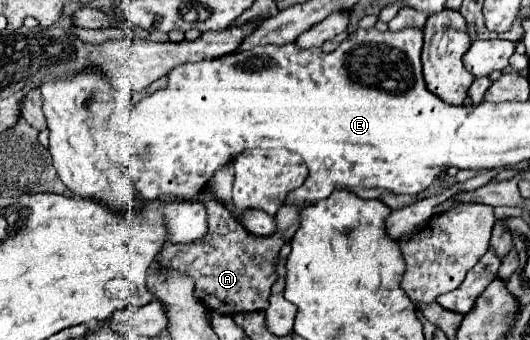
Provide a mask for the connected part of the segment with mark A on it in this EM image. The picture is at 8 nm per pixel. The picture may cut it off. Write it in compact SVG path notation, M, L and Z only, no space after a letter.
M205 188L199 194L191 196L191 198L181 198L181 196L173 196L173 194L163 194L159 196L161 202L203 202L207 208L207 224L209 230L203 238L189 242L189 244L181 244L177 248L187 248L177 252L173 258L167 260L167 254L163 254L161 264L163 268L171 268L171 270L187 270L189 276L195 278L195 296L207 304L207 308L215 310L215 312L223 312L223 314L237 314L237 312L259 312L267 308L267 300L271 294L271 286L277 280L277 256L281 246L285 244L285 240L293 238L295 232L299 230L299 216L303 212L303 208L311 206L311 202L301 202L301 204L283 204L283 208L279 208L275 220L279 224L279 236L251 236L251 232L247 232L237 220L235 216L229 212L229 208L225 204L221 204L217 200L217 196Z

